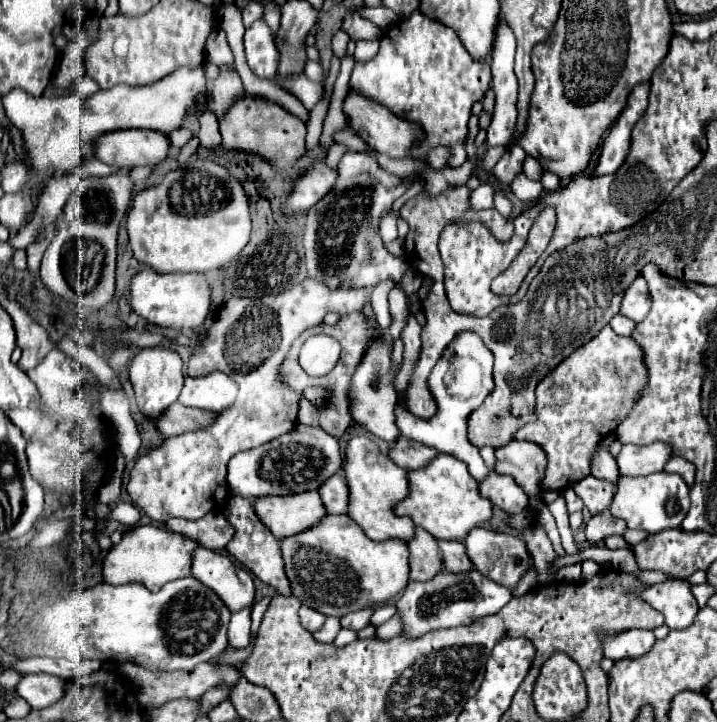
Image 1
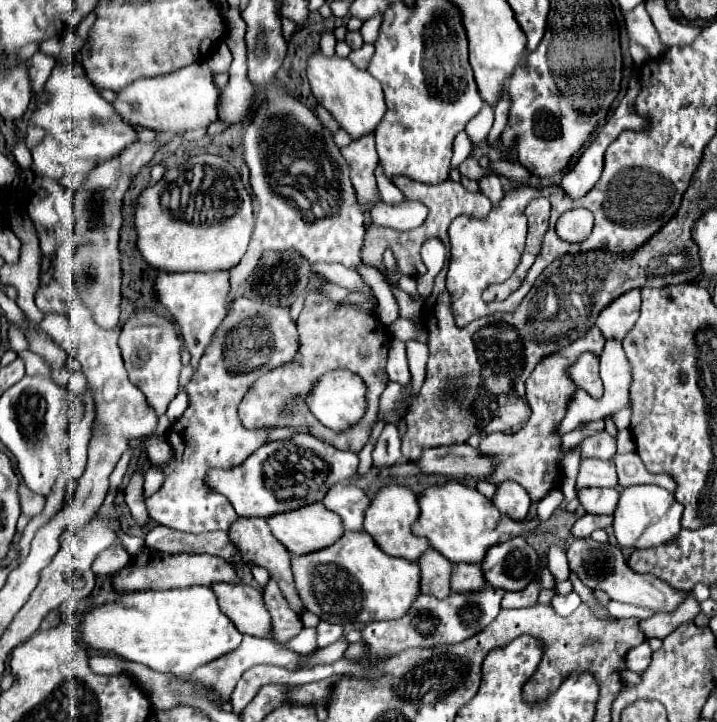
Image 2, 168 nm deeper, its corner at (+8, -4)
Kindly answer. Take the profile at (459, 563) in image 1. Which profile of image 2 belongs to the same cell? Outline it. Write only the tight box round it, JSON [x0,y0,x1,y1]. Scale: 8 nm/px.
[450,565,486,593]

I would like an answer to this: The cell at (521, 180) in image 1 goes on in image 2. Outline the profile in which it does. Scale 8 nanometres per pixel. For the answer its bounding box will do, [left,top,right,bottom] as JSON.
[457,157,492,181]

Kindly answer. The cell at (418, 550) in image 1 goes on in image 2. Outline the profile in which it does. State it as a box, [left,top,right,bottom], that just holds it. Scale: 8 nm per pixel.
[416,547,450,599]

